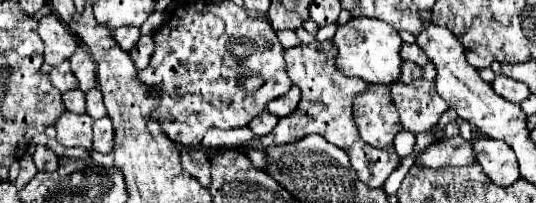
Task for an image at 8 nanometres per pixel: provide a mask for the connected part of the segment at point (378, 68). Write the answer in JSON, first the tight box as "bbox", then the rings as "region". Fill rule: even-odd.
{"bbox":[332,18,402,84],"region":[[[350,18],[348,24],[338,26],[332,44],[336,46],[336,68],[346,76],[360,76],[368,84],[392,84],[398,80],[402,58],[398,54],[402,38],[392,26],[372,18]]]}

